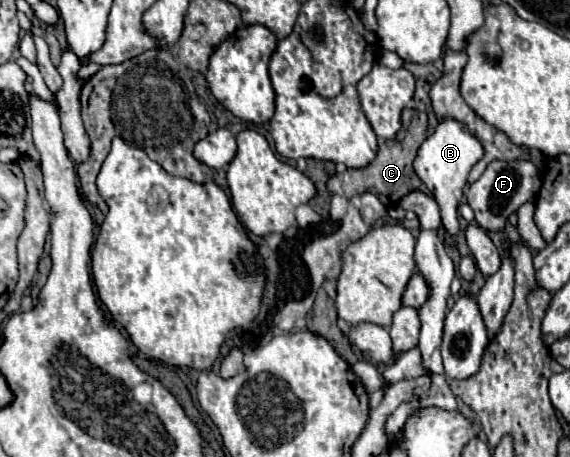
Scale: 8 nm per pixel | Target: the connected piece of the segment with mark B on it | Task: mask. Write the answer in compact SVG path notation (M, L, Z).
M455 118L439 120L431 138L427 138L417 152L415 172L423 180L423 184L433 192L433 196L441 208L441 220L447 230L449 244L455 244L455 232L459 228L457 206L459 206L459 198L463 194L463 188L467 184L467 176L469 176L471 168L483 156L485 156L485 150L481 146L481 140L465 126L465 122L457 122Z

